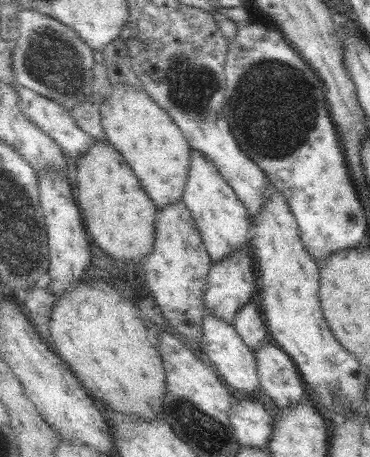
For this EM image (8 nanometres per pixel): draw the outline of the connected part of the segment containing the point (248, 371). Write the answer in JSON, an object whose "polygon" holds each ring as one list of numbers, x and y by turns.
{"polygon":[[210,309,206,313,203,350,213,361,227,383,245,392,257,392,263,386,255,351,245,342,235,324,216,316]]}

